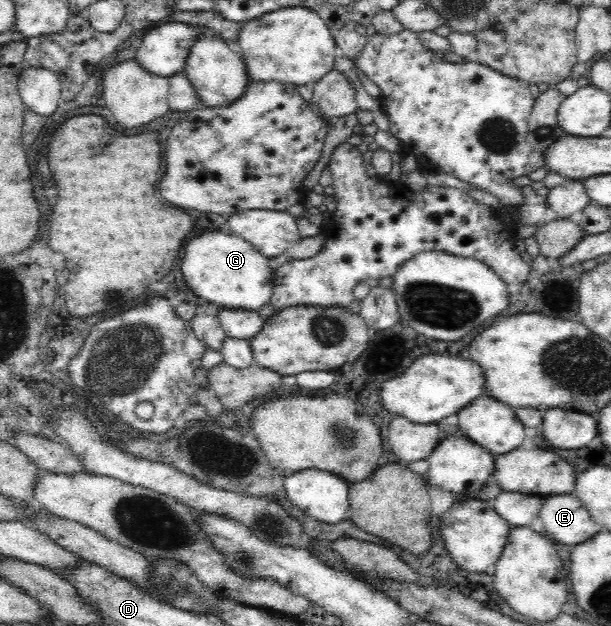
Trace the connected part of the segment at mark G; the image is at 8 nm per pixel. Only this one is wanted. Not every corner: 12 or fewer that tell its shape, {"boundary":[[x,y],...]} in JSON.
{"boundary":[[241,236],[188,242],[184,279],[200,301],[258,311],[274,270]]}

